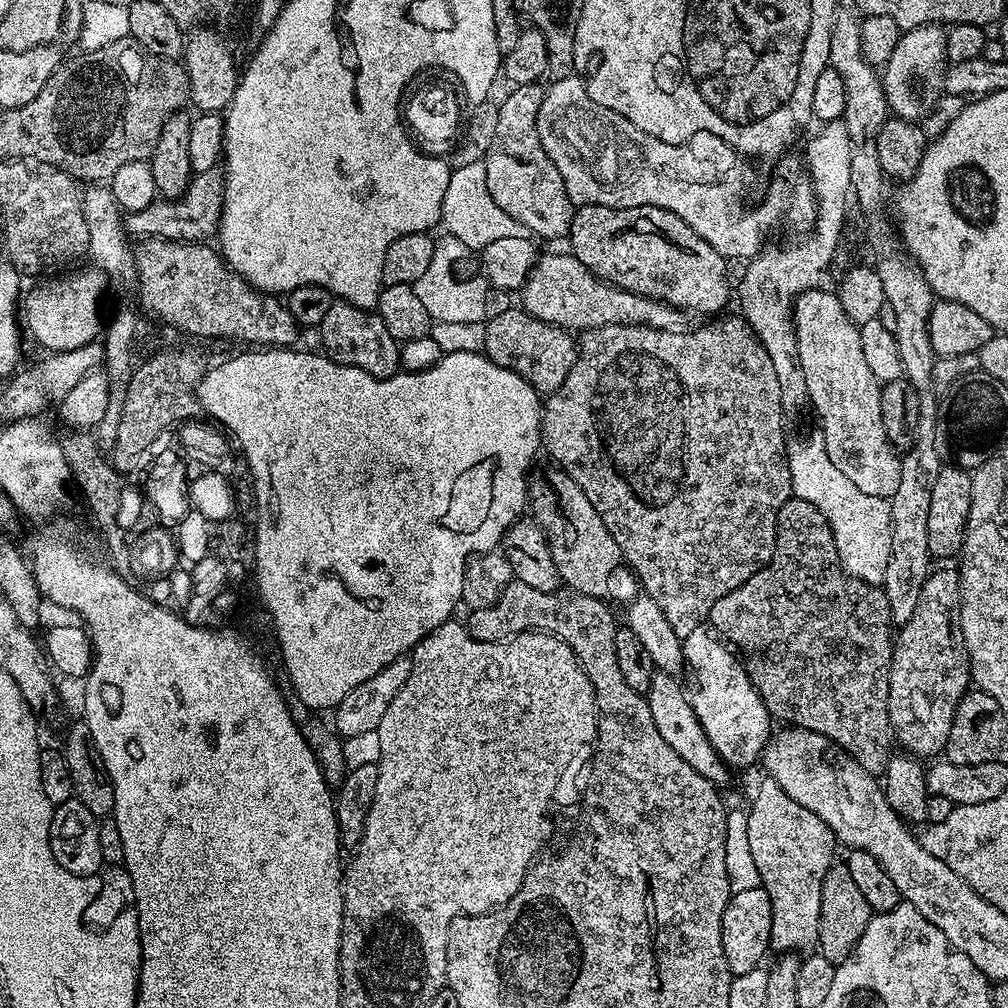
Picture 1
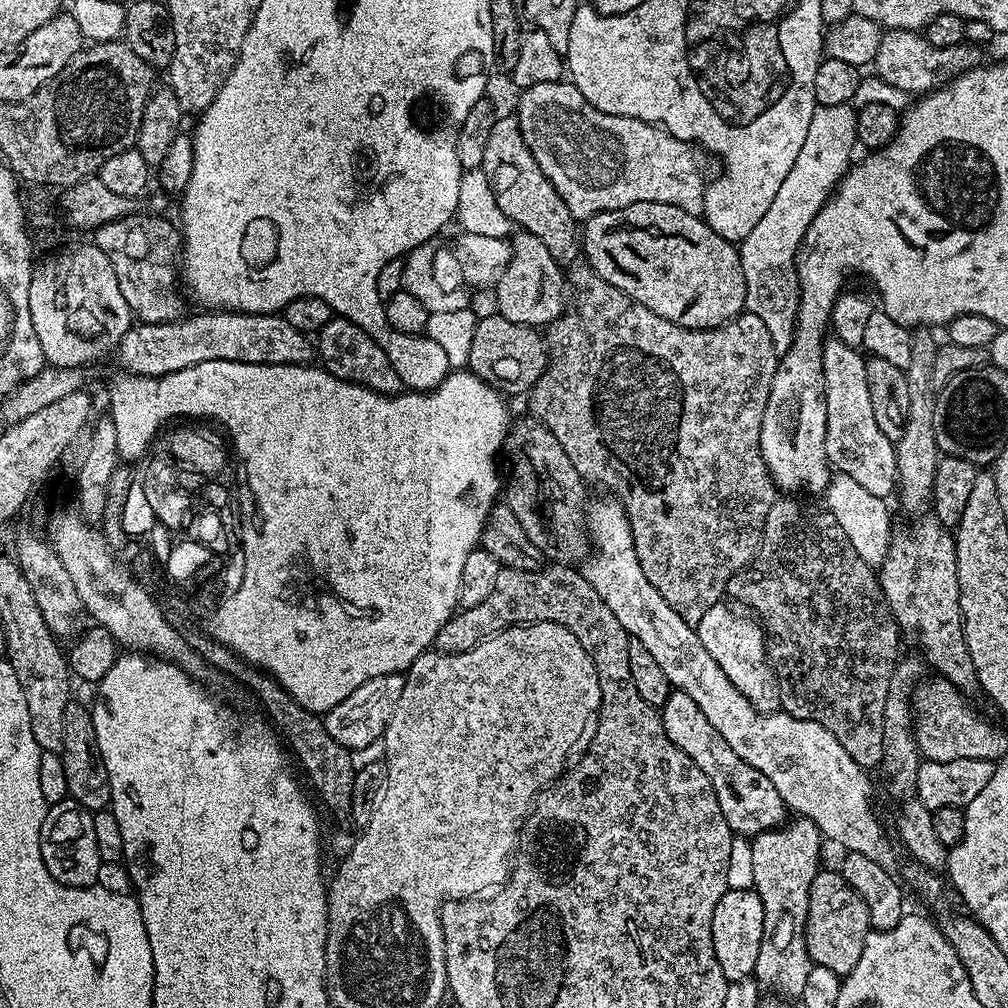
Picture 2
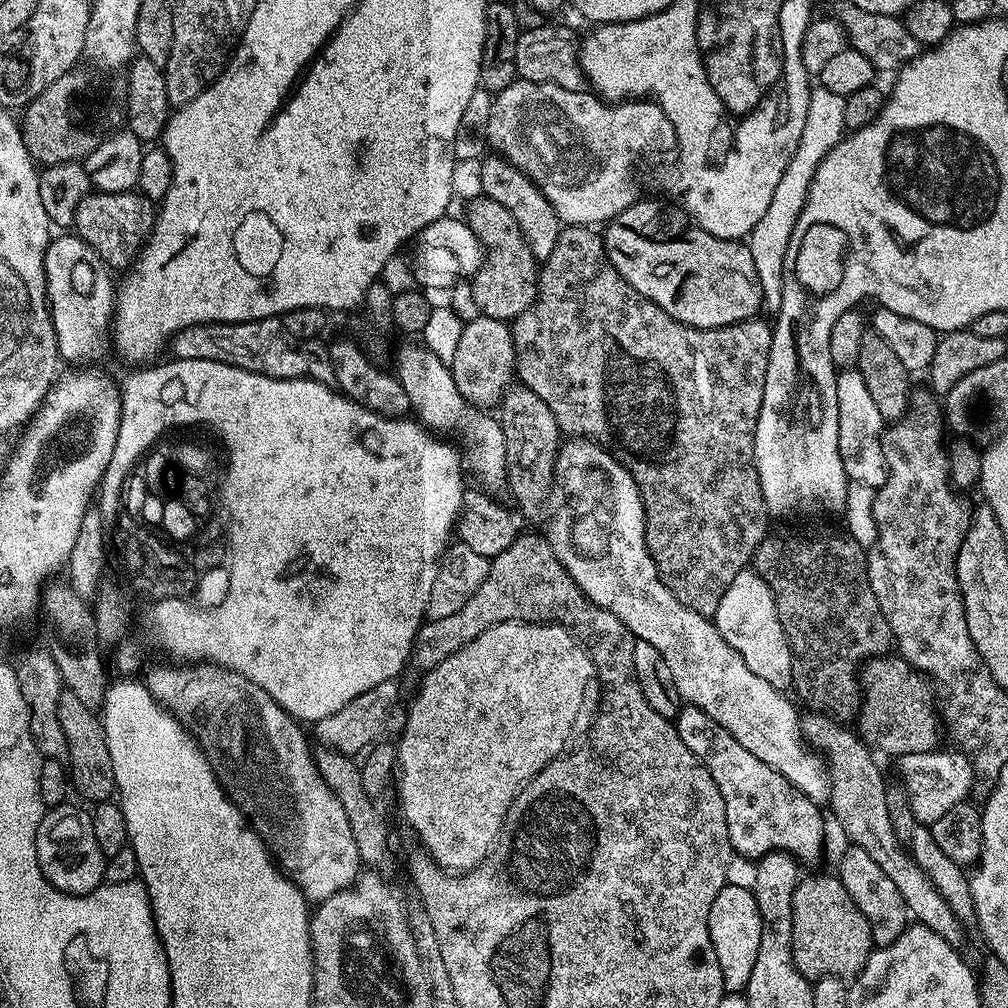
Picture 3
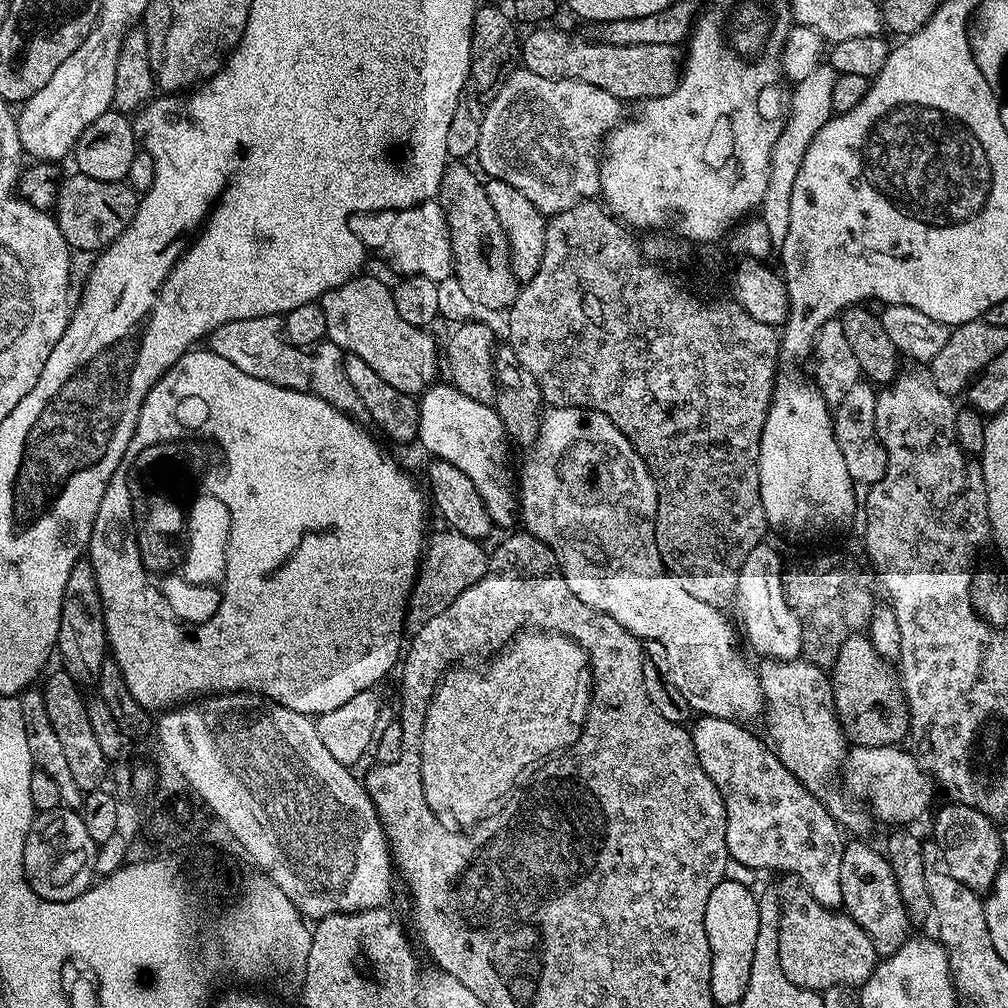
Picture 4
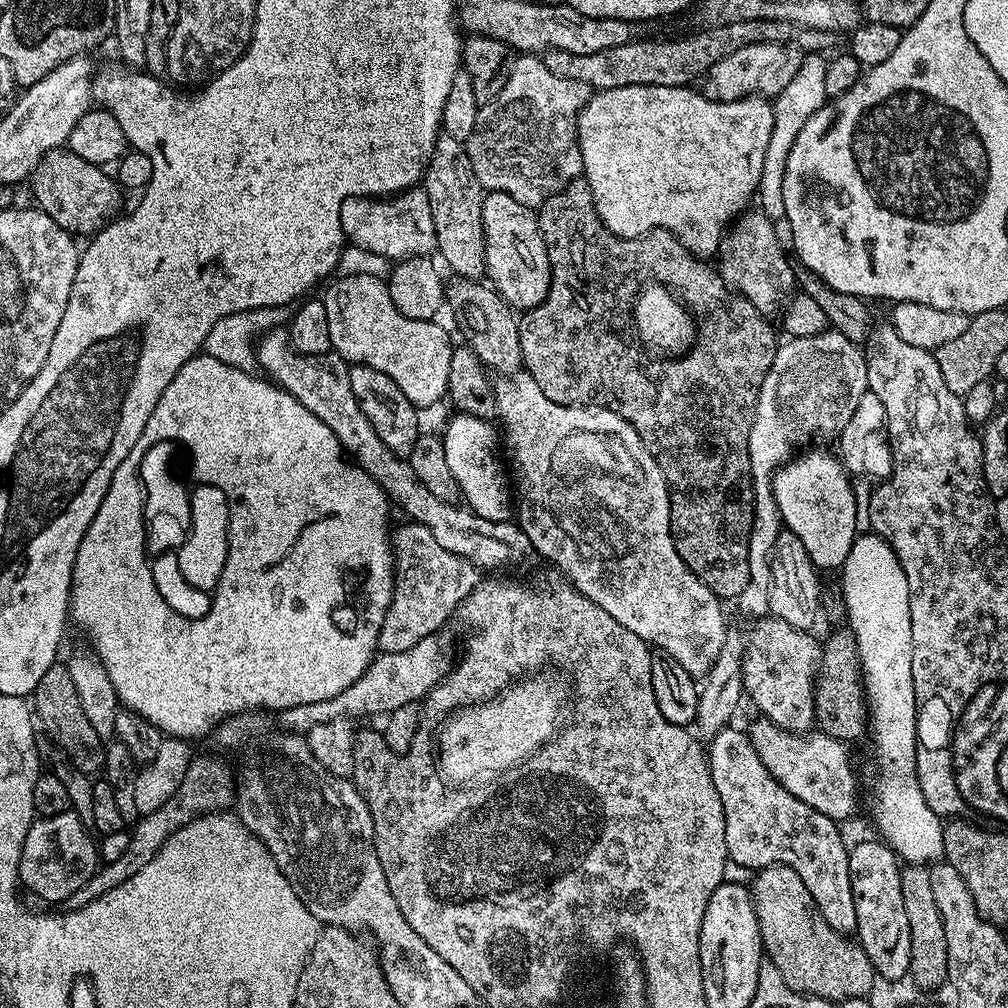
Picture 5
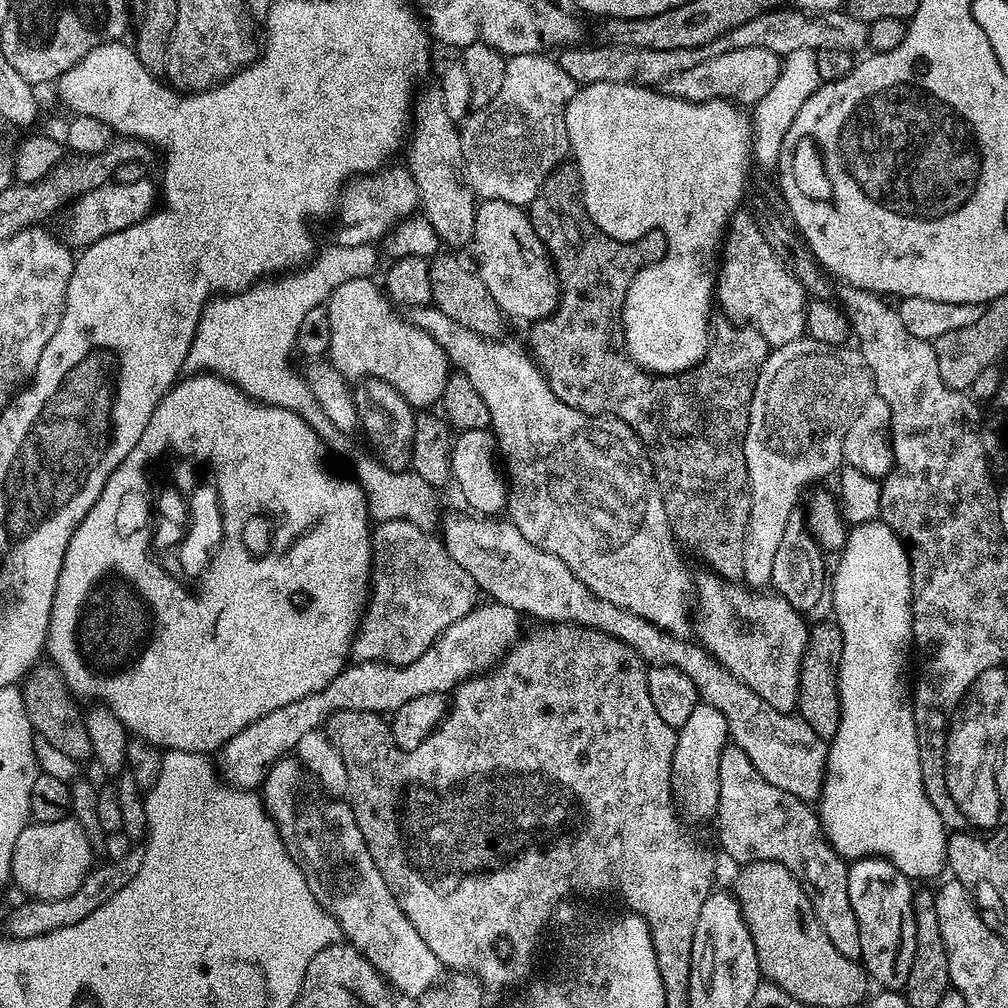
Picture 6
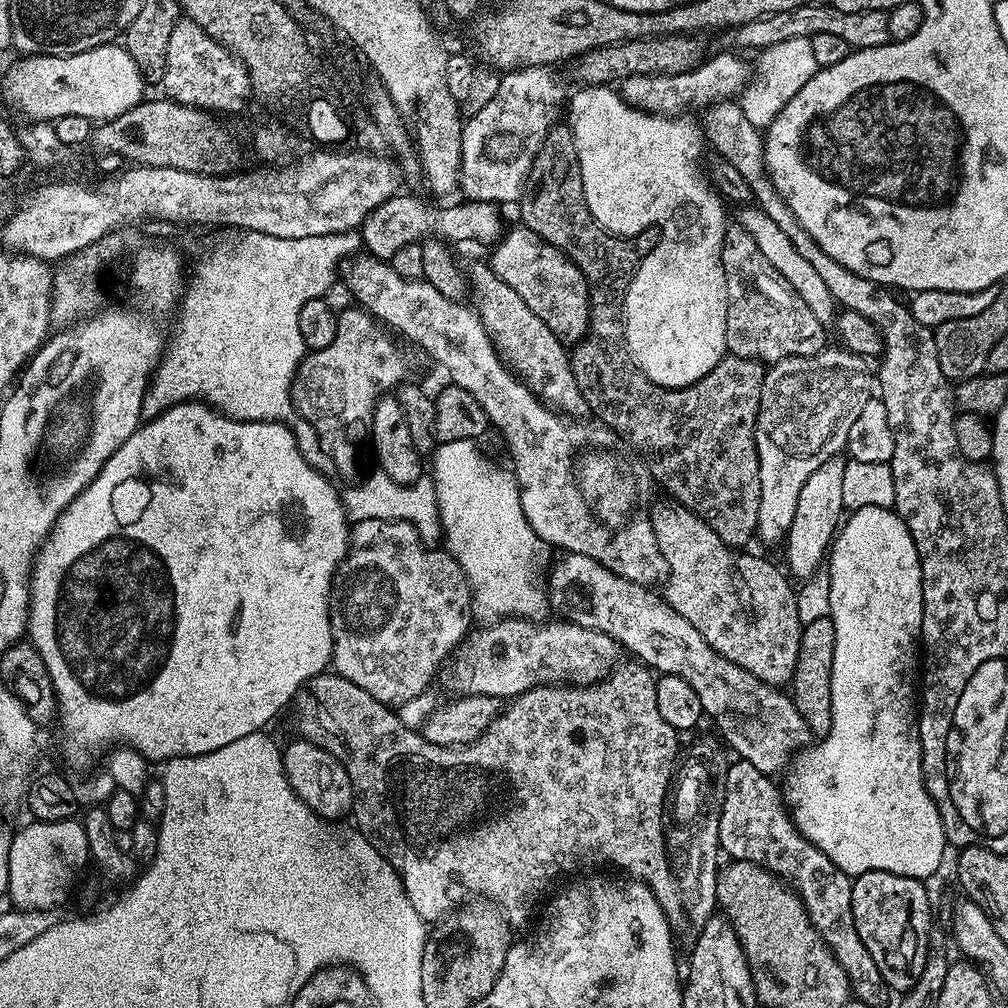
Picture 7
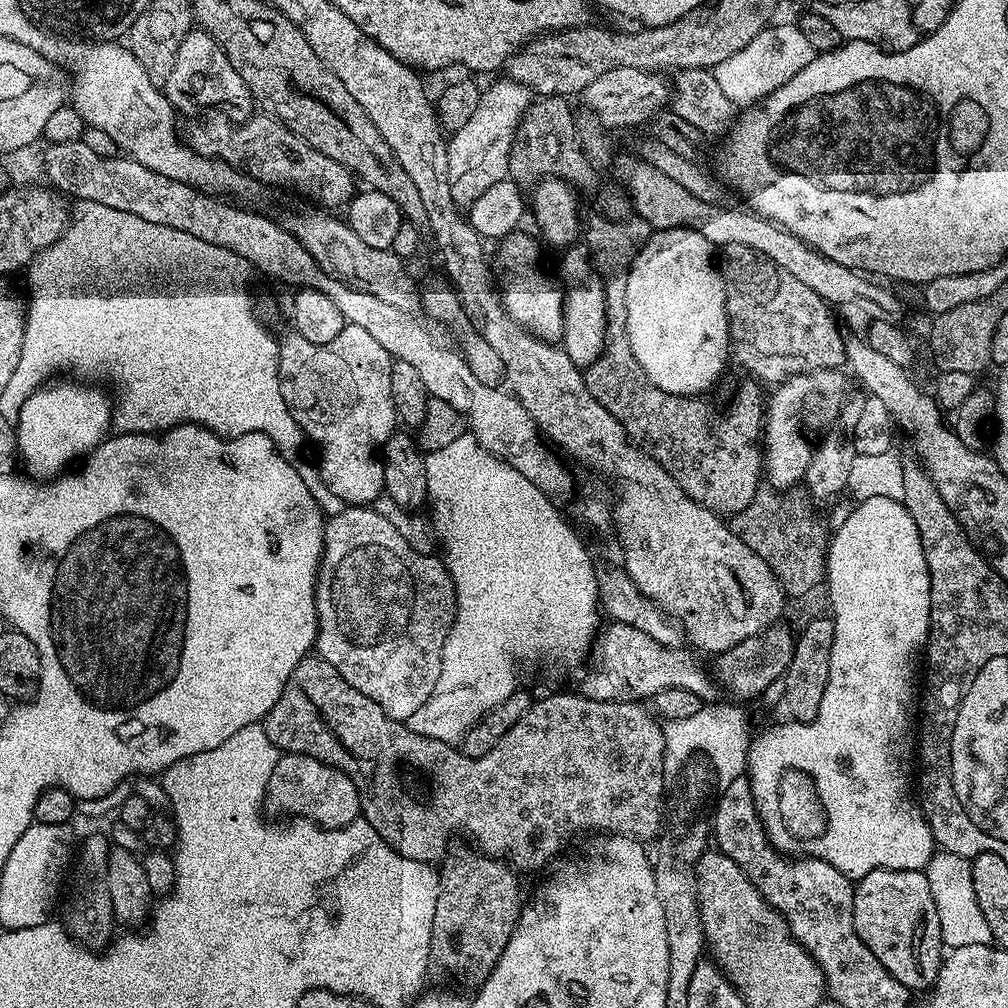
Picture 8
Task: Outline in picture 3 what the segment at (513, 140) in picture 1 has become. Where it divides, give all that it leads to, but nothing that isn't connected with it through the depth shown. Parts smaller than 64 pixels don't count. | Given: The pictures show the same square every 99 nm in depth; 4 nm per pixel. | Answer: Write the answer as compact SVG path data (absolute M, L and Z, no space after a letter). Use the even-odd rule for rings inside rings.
M499 154L485 155L479 161L478 167L480 167L480 184L484 187L483 195L489 200L506 206L506 210L514 214L514 222L518 222L534 258L538 262L548 260L554 250L554 242L558 242L560 237L562 225L558 214L554 212L554 206L546 202L542 190L538 190L536 183L525 172L515 168L509 160Z

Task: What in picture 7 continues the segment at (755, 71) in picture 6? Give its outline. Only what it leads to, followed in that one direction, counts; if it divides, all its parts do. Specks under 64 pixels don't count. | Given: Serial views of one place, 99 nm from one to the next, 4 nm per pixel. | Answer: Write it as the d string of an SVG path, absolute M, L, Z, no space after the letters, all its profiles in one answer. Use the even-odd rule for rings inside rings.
M720 52L717 56L709 55L701 60L697 68L685 72L628 76L619 85L618 91L627 104L655 116L684 116L687 108L703 110L710 104L718 103L719 100L739 97L753 77L754 72L749 61L747 64L742 57L735 56L740 54L732 52Z

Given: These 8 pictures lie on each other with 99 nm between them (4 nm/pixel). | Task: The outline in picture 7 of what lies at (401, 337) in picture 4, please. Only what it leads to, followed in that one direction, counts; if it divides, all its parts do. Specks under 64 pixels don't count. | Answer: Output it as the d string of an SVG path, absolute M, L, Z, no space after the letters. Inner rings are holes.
M359 306L351 307L337 315L334 342L317 352L308 352L298 366L292 383L292 401L298 414L306 418L314 430L318 430L318 438L323 440L324 449L330 454L333 469L344 476L352 476L356 472L356 447L369 439L376 401L405 379L404 356L399 346L387 336L389 333L381 327L375 316Z

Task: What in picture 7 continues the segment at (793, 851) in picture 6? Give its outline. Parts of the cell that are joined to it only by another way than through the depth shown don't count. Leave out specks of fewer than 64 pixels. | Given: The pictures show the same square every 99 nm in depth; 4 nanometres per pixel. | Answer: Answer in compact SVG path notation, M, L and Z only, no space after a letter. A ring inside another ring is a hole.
M739 758L728 765L726 790L720 815L720 846L732 855L733 860L745 860L775 872L781 880L790 882L806 906L810 922L828 944L828 949L838 958L852 983L855 999L875 1006L886 993L882 974L870 958L870 950L862 946L852 913L852 881L818 846L814 846L794 826L782 799L781 789L769 773L750 766Z

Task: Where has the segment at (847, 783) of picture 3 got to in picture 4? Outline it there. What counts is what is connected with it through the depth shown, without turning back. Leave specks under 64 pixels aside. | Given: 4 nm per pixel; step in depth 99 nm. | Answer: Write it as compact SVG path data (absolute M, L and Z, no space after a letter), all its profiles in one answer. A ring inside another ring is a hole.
M768 658L763 663L764 665L758 668L758 675L760 677L760 689L764 695L764 712L766 717L768 716L768 732L772 735L773 741L771 740L771 743L774 745L776 757L783 762L786 770L790 770L790 774L794 774L794 778L803 782L806 790L810 790L810 794L814 794L814 798L818 798L827 806L829 814L834 817L841 829L847 830L849 833L852 831L851 835L856 838L867 837L867 832L871 830L872 824L874 825L869 809L864 806L848 808L847 802L844 801L845 793L841 791L837 784L842 776L842 769L850 744L844 735L840 719L836 716L829 673L807 658L795 660Z

